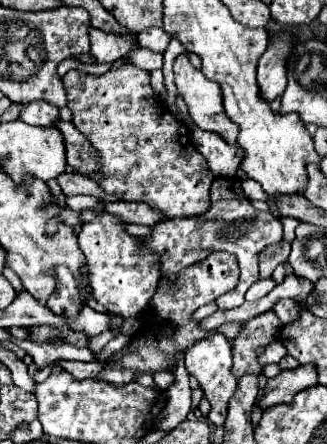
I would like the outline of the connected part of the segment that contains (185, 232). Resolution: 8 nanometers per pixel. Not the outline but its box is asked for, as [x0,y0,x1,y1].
[140,178,282,308]

